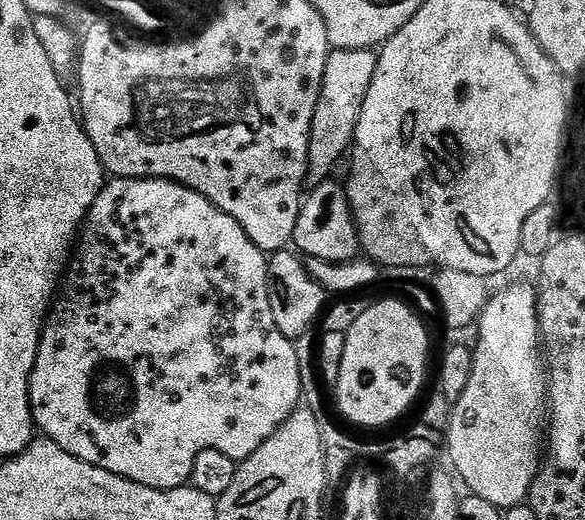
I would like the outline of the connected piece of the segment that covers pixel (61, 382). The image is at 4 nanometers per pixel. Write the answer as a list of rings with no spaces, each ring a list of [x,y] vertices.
[[[113,178],[106,181],[105,185],[101,187],[99,196],[91,204],[84,222],[81,223],[79,237],[76,239],[75,249],[71,254],[71,261],[68,263],[63,275],[59,293],[56,295],[47,315],[47,325],[41,332],[41,343],[35,356],[35,368],[29,377],[29,407],[33,413],[34,427],[44,437],[50,438],[55,444],[59,444],[59,448],[71,452],[71,456],[75,456],[87,464],[95,464],[107,472],[118,474],[127,480],[150,486],[156,490],[174,490],[189,482],[191,468],[195,464],[195,456],[199,456],[199,452],[218,450],[223,452],[223,456],[231,456],[238,460],[250,458],[260,448],[261,443],[269,439],[277,431],[278,426],[283,425],[293,415],[293,411],[298,409],[300,403],[297,401],[302,401],[302,398],[301,381],[299,380],[299,360],[297,359],[297,348],[294,339],[283,336],[283,332],[279,332],[279,328],[275,324],[273,305],[269,299],[269,258],[265,251],[260,250],[250,240],[247,232],[243,232],[240,224],[231,216],[227,216],[227,212],[223,212],[217,206],[212,206],[202,194],[197,193],[195,190],[188,190],[188,188],[179,185],[177,182],[168,182],[165,178]]]

